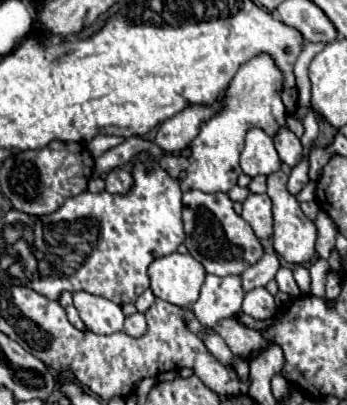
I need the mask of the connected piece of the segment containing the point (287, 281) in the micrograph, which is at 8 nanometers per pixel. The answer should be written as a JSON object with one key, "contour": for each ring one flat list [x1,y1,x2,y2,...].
{"contour":[[280,268,278,274,276,274,276,282,280,292,284,294,290,294,290,296,300,296,300,288,292,276,292,270,290,268]]}

